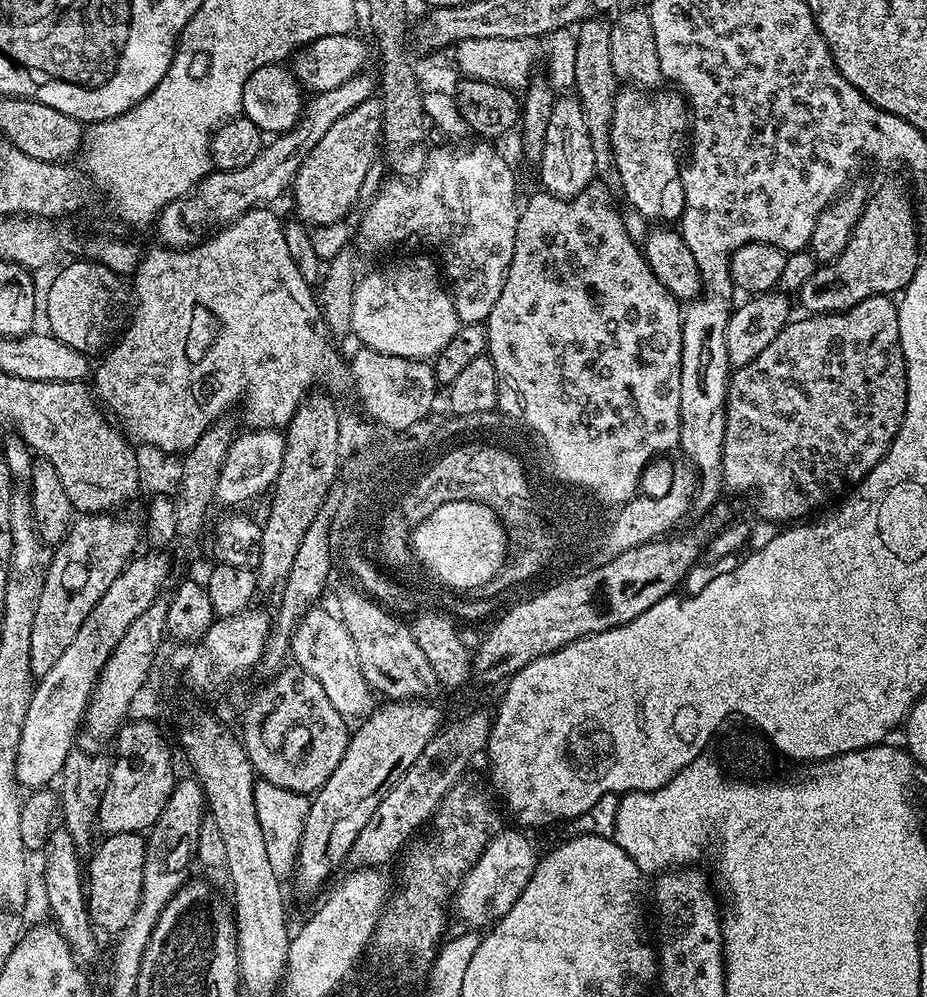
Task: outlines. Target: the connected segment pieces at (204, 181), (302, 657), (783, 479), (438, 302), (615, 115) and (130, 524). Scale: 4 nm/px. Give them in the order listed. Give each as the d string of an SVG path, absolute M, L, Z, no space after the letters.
M368 74L342 82L342 86L334 86L334 90L315 93L305 103L304 110L300 113L300 121L290 131L273 135L248 166L225 172L213 170L206 178L202 178L183 201L185 222L223 226L237 220L251 208L271 205L271 200L278 199L283 192L285 195L291 189L298 174L298 166L302 166L306 154L310 154L310 150L318 146L326 130L330 130L330 126L334 126L334 122L338 122L342 114L354 110L354 106L362 102L373 99L373 96L374 80L373 77L371 80Z
M320 612L305 615L295 628L289 651L293 663L321 683L336 710L346 718L362 718L375 709L376 698L362 674L354 638L350 636L343 619L334 614L333 616Z
M892 296L866 298L858 302L858 306L850 306L850 310L845 312L822 312L808 314L803 318L805 320L793 319L787 324L778 334L778 338L774 338L774 342L770 342L770 346L766 346L766 350L762 350L758 358L754 358L754 362L735 369L728 381L728 404L724 408L726 430L720 463L722 484L727 491L729 488L732 492L745 492L753 510L757 512L755 515L761 520L800 522L819 513L821 511L819 508L830 503L835 496L843 497L845 493L863 482L870 474L870 470L874 470L874 466L878 466L880 459L888 453L906 414L908 397L906 362L898 334L898 304Z
M423 255L392 264L385 272L359 277L353 290L351 335L357 336L363 347L428 362L454 338L461 325L454 302L437 261L431 255Z
M628 86L617 91L612 111L612 129L610 142L616 163L615 175L620 175L620 184L624 187L624 196L631 207L652 222L676 222L684 213L684 187L680 184L678 164L676 168L676 139L687 133L690 128L690 109L687 100L679 91L660 92L661 90L641 90Z
M84 514L68 529L64 540L55 545L44 572L42 595L34 613L34 627L30 633L30 670L39 678L62 658L62 650L74 642L74 634L86 622L86 614L110 590L110 582L122 574L136 547L142 544L142 528L124 514Z

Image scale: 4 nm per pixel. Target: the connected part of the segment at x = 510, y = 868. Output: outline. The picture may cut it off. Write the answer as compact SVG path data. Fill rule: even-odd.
M507 830L497 832L496 837L486 846L486 850L483 851L475 866L460 881L460 885L454 894L454 910L456 904L459 916L468 923L465 925L472 928L484 928L505 916L533 876L537 859L537 852L535 853L532 850L531 842L522 833L507 832Z

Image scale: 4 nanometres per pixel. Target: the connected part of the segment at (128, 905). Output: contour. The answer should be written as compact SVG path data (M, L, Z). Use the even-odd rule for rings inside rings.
M109 833L104 842L95 847L92 861L86 864L86 895L91 909L92 923L97 929L105 928L112 934L119 934L134 918L138 902L142 898L142 874L146 840L141 833Z

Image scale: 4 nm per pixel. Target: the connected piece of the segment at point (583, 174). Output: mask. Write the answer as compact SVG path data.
M557 99L554 110L550 110L550 123L546 125L546 146L542 146L542 158L538 165L543 191L552 196L561 196L568 200L576 196L588 184L593 183L597 175L594 162L594 146L590 130L586 126L584 111L579 99Z

